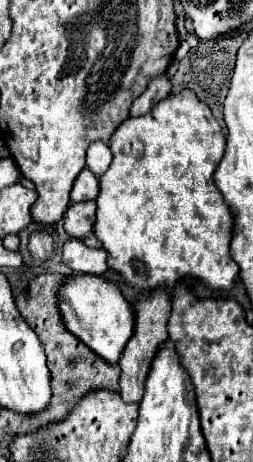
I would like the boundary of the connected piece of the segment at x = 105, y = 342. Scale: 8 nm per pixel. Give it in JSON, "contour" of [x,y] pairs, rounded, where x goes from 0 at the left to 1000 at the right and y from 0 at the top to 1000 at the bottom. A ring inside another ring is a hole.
{"contour":[[[277,593],[229,623],[229,671],[269,719],[292,719],[308,736],[324,736],[419,784],[466,784],[498,740],[530,719],[530,680],[451,610],[372,593]]]}

